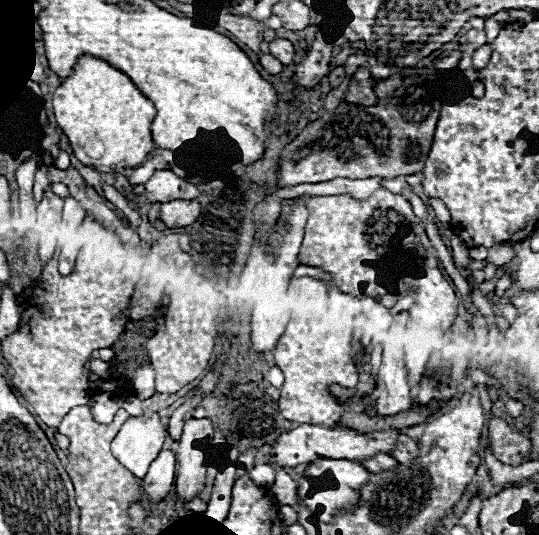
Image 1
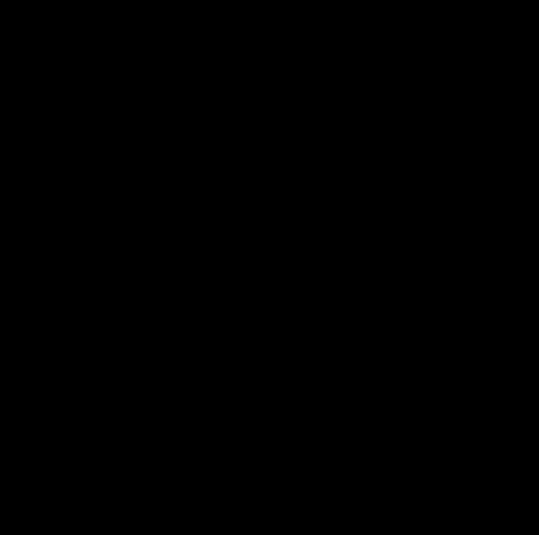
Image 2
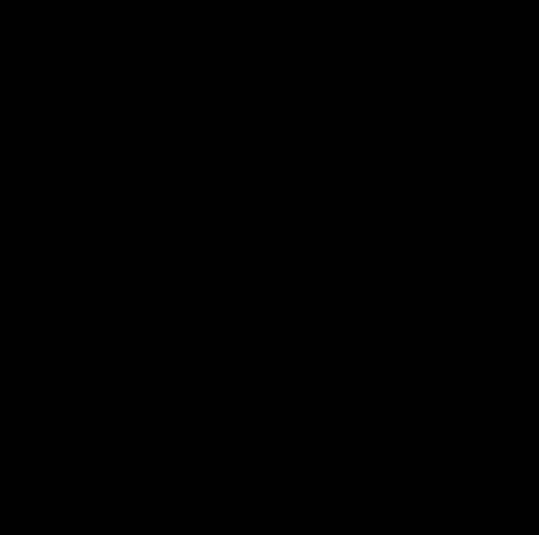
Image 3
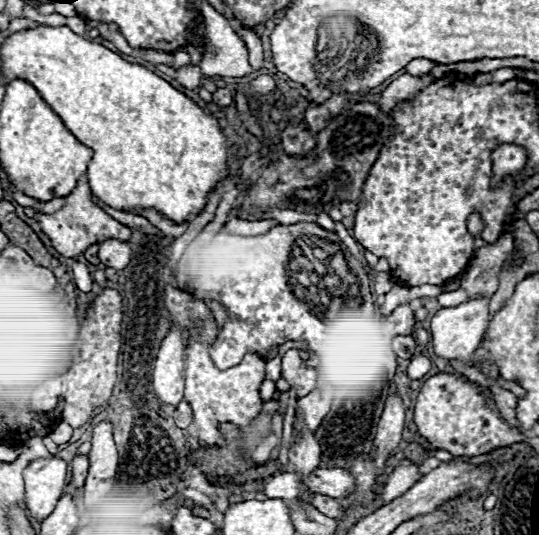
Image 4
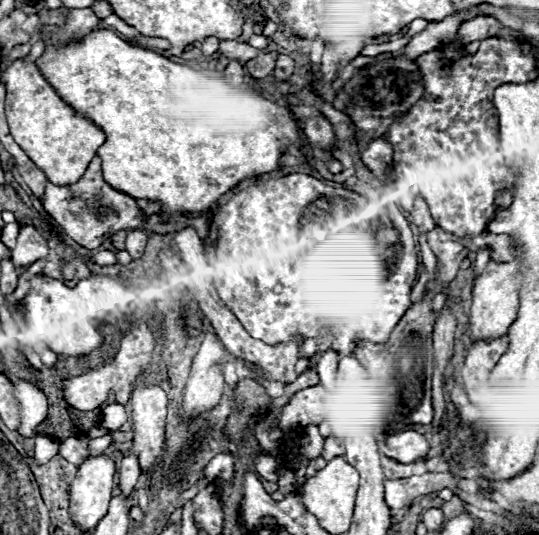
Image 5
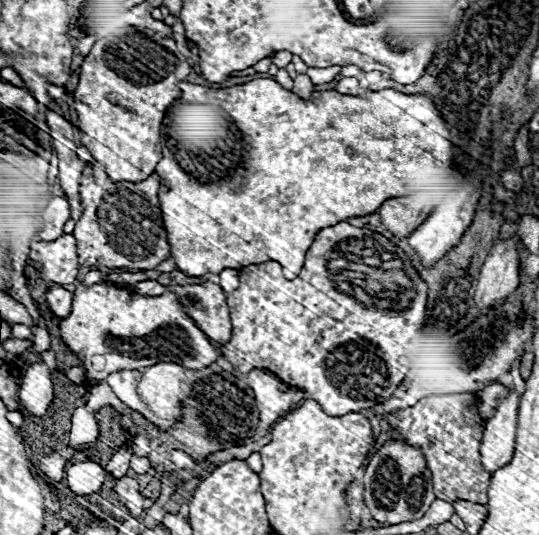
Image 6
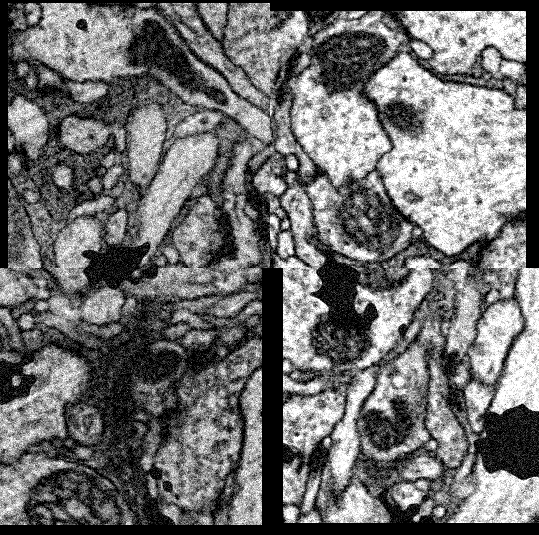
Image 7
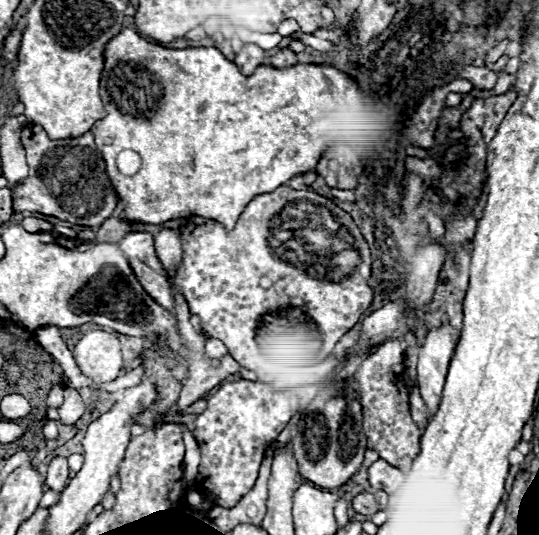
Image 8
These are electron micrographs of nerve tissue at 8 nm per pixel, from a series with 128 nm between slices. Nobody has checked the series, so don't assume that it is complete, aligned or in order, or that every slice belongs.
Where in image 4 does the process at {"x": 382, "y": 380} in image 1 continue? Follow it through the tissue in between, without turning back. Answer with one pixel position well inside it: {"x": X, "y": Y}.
{"x": 305, "y": 457}

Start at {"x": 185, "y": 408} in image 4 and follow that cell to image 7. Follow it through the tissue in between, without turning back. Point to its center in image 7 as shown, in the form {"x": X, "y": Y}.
{"x": 206, "y": 120}

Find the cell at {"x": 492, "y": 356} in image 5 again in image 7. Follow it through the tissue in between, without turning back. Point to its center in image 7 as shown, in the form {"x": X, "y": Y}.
{"x": 479, "y": 399}

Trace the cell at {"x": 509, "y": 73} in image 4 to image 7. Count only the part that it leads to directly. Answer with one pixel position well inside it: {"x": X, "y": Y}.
{"x": 233, "y": 337}

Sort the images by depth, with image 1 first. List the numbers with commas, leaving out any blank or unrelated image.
1, 4, 5, 7, 8, 6

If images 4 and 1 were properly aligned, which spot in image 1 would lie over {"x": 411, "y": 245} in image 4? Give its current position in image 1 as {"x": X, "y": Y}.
{"x": 480, "y": 200}

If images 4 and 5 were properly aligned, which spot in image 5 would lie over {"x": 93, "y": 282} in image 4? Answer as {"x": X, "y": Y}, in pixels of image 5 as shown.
{"x": 115, "y": 267}

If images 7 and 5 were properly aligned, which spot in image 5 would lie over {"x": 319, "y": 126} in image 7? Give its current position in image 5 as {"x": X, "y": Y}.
{"x": 35, "y": 116}

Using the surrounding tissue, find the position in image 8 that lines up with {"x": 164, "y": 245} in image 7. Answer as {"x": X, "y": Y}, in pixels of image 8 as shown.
{"x": 110, "y": 486}

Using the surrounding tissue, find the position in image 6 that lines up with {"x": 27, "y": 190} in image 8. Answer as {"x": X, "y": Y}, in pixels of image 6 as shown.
{"x": 90, "y": 236}

